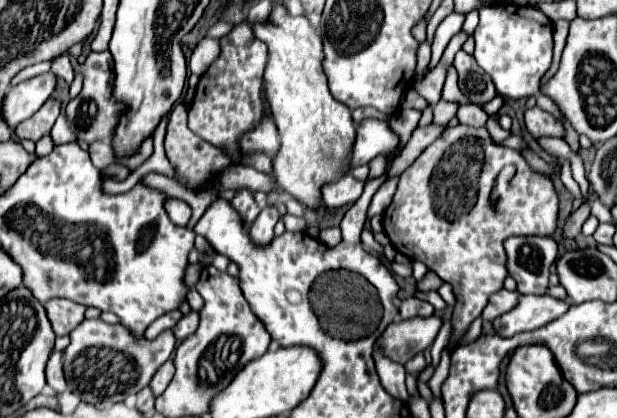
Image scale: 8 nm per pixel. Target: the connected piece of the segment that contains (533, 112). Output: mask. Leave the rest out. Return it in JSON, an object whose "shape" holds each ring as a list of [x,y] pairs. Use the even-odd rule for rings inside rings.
{"shape":[[[539,106],[525,110],[525,126],[531,132],[533,138],[539,136],[563,136],[563,128],[561,124],[545,110],[541,110]]]}

